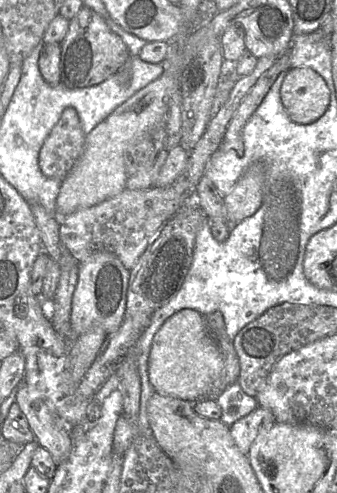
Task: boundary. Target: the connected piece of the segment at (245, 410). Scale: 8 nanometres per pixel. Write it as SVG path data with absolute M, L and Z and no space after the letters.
M237 382L228 386L216 403L222 410L220 421L227 426L232 426L259 407L256 398L246 394Z

